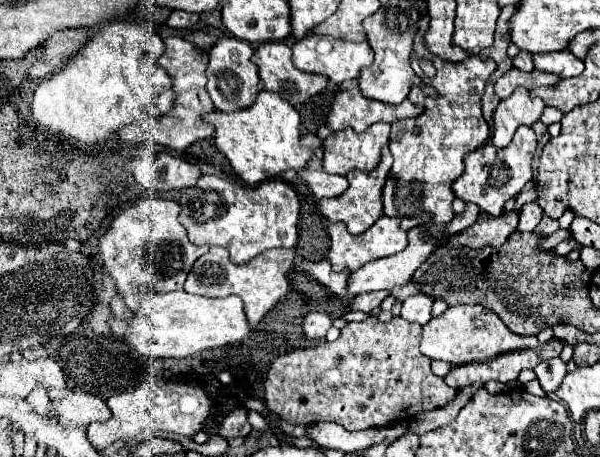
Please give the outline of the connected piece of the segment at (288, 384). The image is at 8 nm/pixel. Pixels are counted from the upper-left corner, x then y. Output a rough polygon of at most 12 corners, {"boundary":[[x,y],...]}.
{"boundary":[[400,316],[272,362],[288,422],[384,428],[456,390]]}

